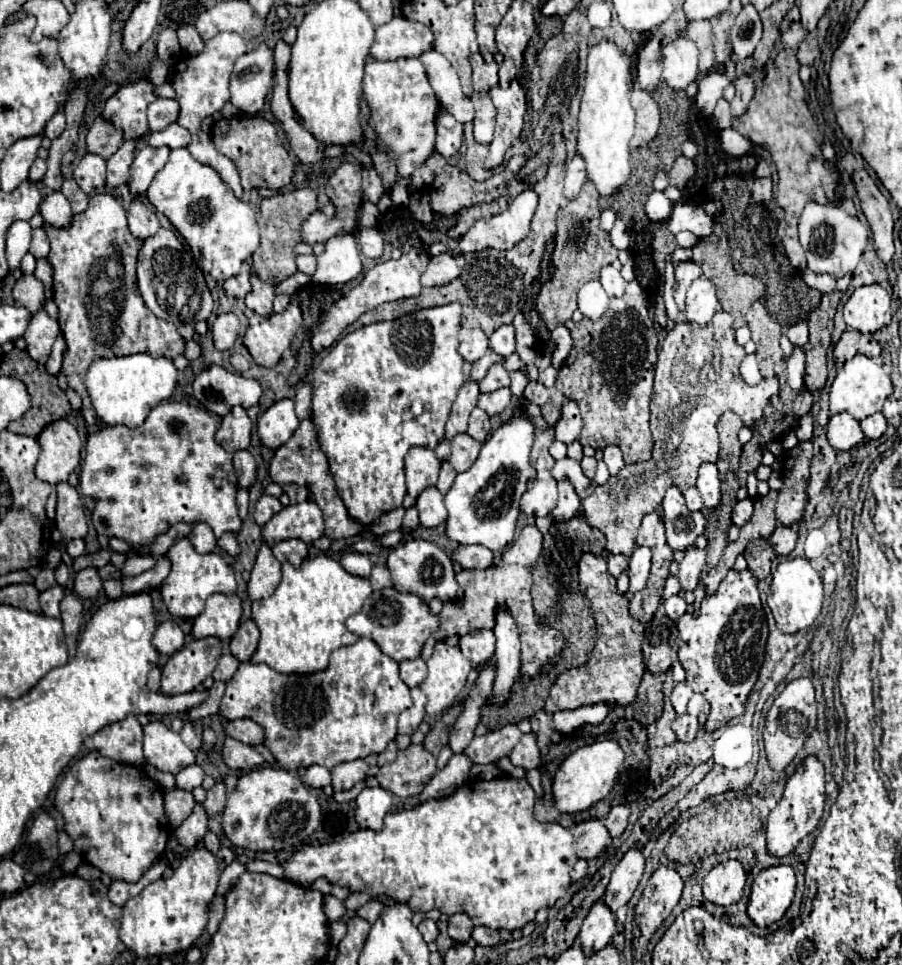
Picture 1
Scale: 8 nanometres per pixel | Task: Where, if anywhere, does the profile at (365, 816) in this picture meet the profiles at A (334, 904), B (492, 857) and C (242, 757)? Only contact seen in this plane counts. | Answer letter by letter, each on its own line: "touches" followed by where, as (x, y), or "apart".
A: apart
B: touches (381, 828)
C: apart

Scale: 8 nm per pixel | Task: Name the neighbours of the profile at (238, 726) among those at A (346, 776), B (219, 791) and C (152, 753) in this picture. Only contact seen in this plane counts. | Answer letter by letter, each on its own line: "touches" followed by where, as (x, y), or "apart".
A: apart
B: apart
C: apart

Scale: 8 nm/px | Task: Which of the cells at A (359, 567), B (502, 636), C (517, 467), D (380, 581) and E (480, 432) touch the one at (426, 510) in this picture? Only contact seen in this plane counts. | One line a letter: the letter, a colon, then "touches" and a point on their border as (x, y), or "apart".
A: apart
B: apart
C: touches (446, 508)
D: apart
E: apart

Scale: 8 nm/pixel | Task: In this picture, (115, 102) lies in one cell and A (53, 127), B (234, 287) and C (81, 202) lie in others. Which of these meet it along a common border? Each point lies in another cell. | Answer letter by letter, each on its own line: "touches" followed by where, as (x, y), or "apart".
A: apart
B: apart
C: apart

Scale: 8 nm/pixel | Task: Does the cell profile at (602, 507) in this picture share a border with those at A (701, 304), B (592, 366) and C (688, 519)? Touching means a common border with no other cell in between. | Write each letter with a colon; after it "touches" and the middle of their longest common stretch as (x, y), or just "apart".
A: touches (706, 323)
B: touches (649, 411)
C: touches (665, 492)

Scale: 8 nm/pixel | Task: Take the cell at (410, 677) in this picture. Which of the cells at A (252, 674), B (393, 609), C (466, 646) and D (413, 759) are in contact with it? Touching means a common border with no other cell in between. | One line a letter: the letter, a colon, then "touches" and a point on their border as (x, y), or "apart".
A: touches (402, 678)
B: touches (409, 659)
C: apart
D: apart

